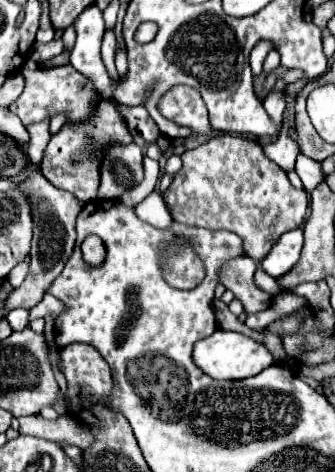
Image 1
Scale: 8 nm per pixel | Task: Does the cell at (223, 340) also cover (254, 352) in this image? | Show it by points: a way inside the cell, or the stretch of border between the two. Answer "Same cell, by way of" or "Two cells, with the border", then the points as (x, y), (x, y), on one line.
Same cell, by way of (253, 357)

